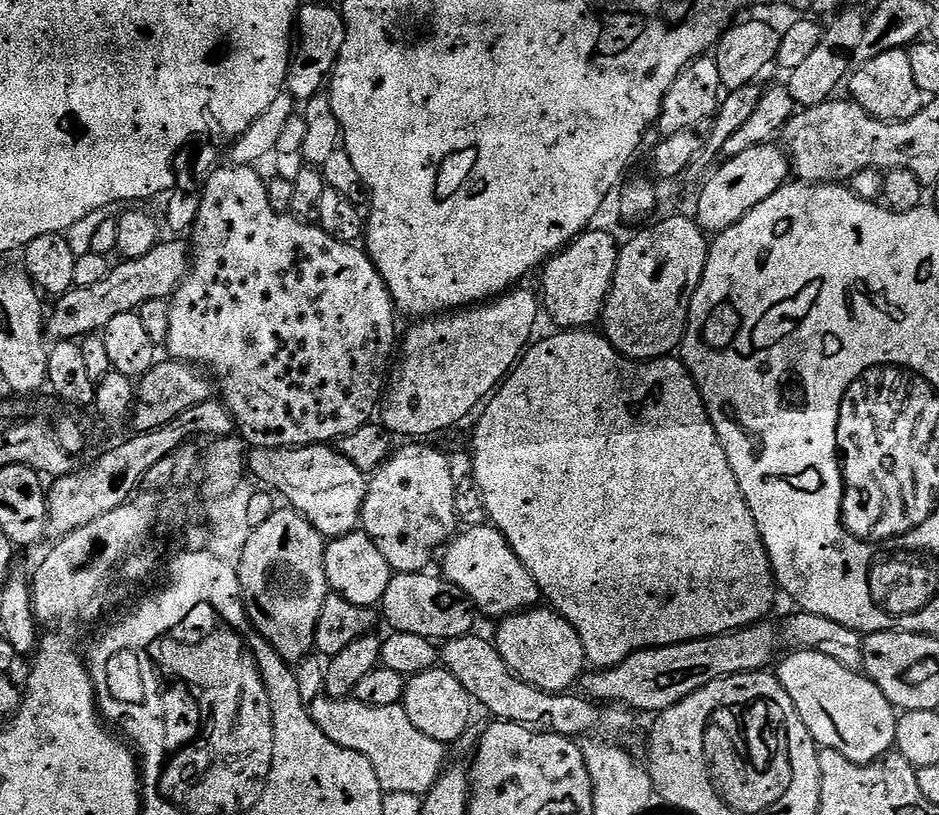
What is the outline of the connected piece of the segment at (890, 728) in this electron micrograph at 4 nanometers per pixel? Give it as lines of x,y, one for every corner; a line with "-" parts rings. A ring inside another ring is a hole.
803,651
787,653
774,675
790,694
806,730
820,748
838,750
855,764
869,764
895,749
897,709
876,683
859,671
826,658
826,654

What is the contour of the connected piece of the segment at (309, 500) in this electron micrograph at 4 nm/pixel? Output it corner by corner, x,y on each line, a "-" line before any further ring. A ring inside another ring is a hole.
305,444
302,448
252,448
246,456
246,468
262,483
277,488
289,500
285,501
303,514
320,531
321,536
335,538
357,531
368,493
368,480
365,473
360,472
358,466
354,466
354,462
350,462
335,447
328,444

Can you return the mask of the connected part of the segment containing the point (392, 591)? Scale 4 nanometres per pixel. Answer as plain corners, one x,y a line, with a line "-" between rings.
427,571
401,572
393,575
390,586
386,586
386,594
382,601
389,629
406,634
418,634
433,642
469,635
473,631
472,623
478,619
472,599
461,588
444,579
443,575
428,575

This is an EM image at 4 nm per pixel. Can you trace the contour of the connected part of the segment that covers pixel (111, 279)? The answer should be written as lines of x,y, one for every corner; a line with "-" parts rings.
167,238
161,239
142,258
121,259
94,286
73,287
55,301
56,309
51,309
46,320
46,332
53,341
79,341
92,333
103,333
106,326
118,314
130,314
151,300
168,300
188,277
190,248
187,243
171,244

